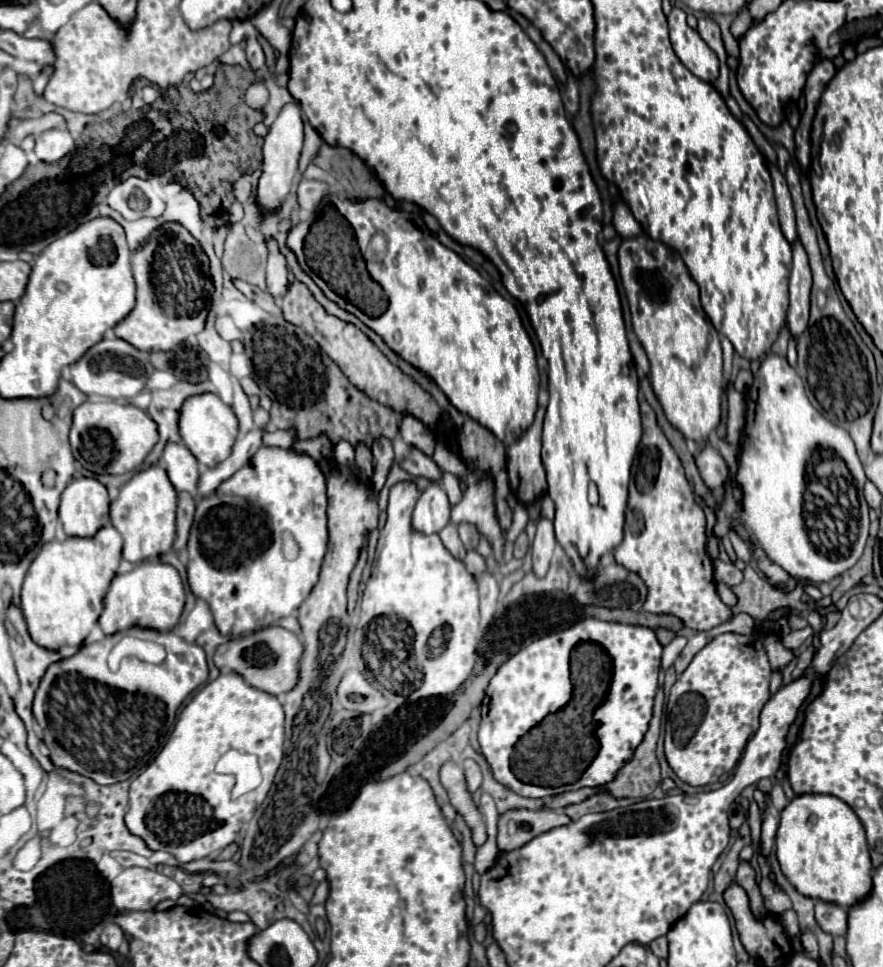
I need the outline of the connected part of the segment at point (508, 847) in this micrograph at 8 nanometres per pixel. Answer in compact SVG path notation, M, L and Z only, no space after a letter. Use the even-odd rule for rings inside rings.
M511 810L501 814L497 844L501 852L511 852L525 846L535 836L569 824L571 818L555 810Z

